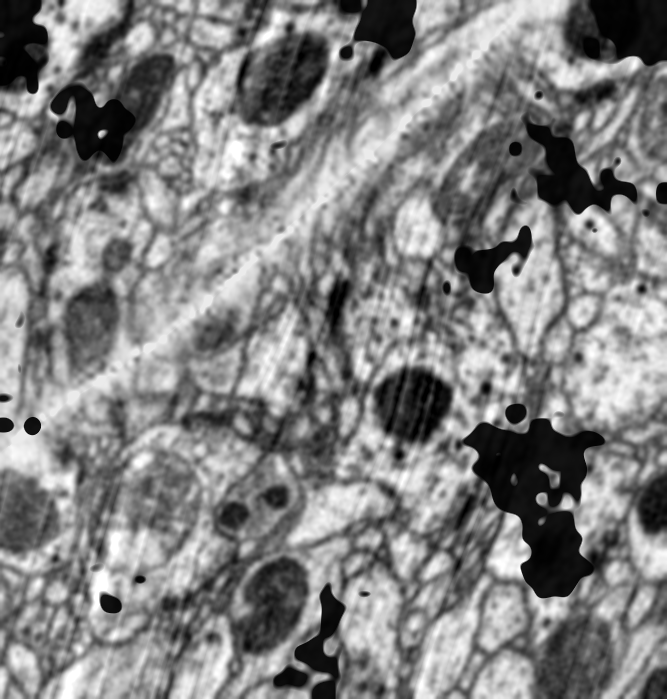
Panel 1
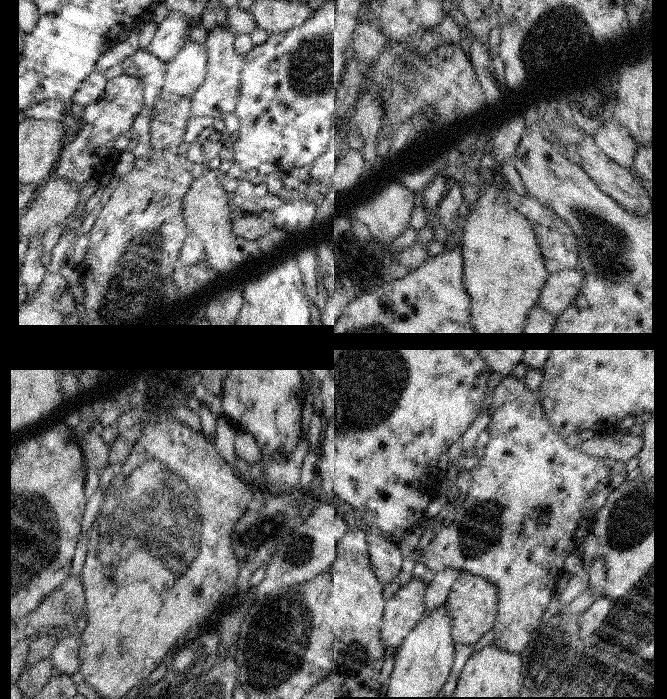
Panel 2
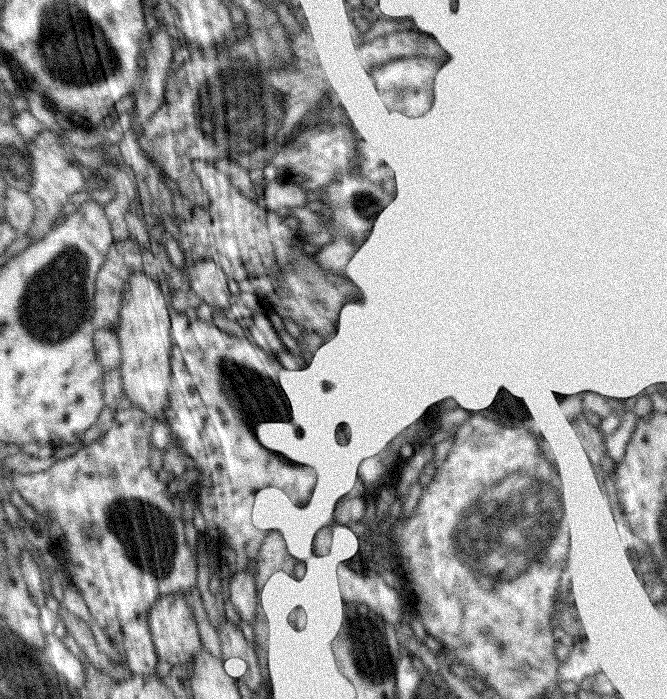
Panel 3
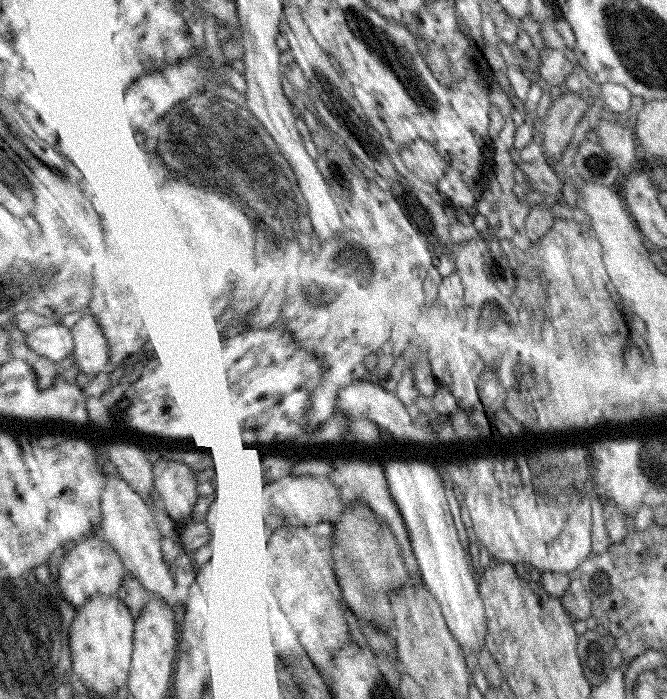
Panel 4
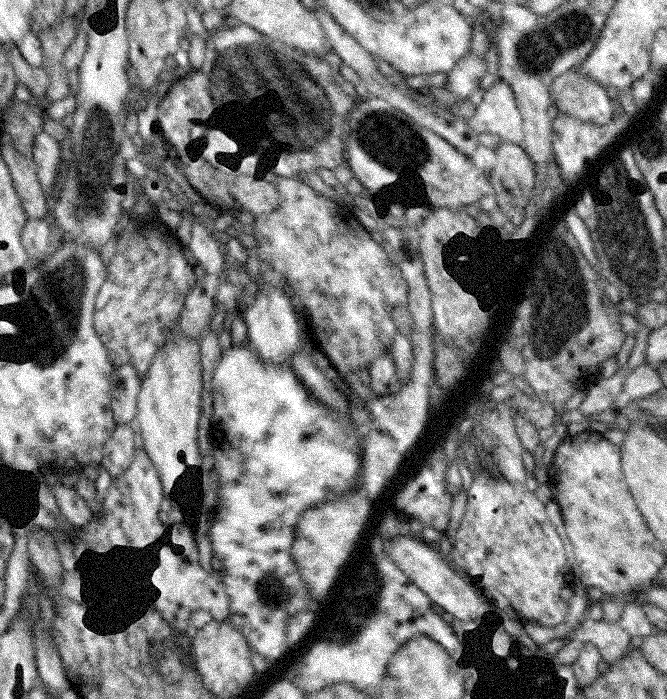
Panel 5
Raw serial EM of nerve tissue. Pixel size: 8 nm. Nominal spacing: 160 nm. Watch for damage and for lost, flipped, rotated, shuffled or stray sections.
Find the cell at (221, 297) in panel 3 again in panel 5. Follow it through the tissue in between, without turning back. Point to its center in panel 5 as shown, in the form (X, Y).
(269, 325)

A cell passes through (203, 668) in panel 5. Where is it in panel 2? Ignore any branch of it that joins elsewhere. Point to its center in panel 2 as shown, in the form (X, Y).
(473, 603)

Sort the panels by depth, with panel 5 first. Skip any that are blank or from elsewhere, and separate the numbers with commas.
5, 3, 2, 1, 4

